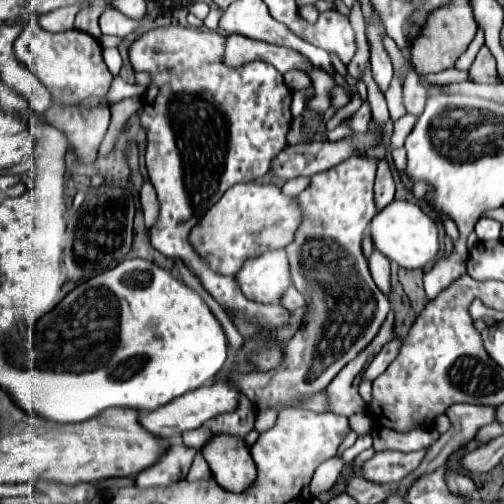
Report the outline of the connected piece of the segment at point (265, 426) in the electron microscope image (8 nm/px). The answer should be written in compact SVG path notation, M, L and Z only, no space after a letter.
M270 409L268 413L262 411L262 413L258 413L258 417L256 417L254 429L256 429L258 433L264 433L264 431L268 431L268 429L274 425L274 421L276 421L276 413L274 413L272 409Z

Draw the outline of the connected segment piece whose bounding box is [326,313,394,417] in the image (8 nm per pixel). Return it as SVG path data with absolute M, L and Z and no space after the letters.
M390 313L388 319L384 321L380 333L372 339L372 345L368 345L368 349L364 349L364 353L360 353L354 361L350 361L328 385L326 389L326 399L328 399L328 411L342 415L342 417L350 417L354 413L364 411L364 403L358 395L358 381L364 373L364 369L370 365L370 361L380 353L382 345L386 345L388 341L392 341L394 333L392 333L392 323L394 323L394 315Z

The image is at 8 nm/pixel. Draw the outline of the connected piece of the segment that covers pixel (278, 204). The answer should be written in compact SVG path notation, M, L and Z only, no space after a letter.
M240 183L228 189L228 193L206 211L192 229L190 243L202 257L210 259L208 263L212 269L224 275L236 275L246 259L290 245L300 221L302 213L296 197L284 195L276 183Z

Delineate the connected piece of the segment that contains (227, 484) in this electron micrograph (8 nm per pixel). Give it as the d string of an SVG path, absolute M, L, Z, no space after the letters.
M218 435L208 441L202 451L206 463L210 465L212 477L222 489L232 493L242 493L256 481L256 465L250 457L244 439Z

